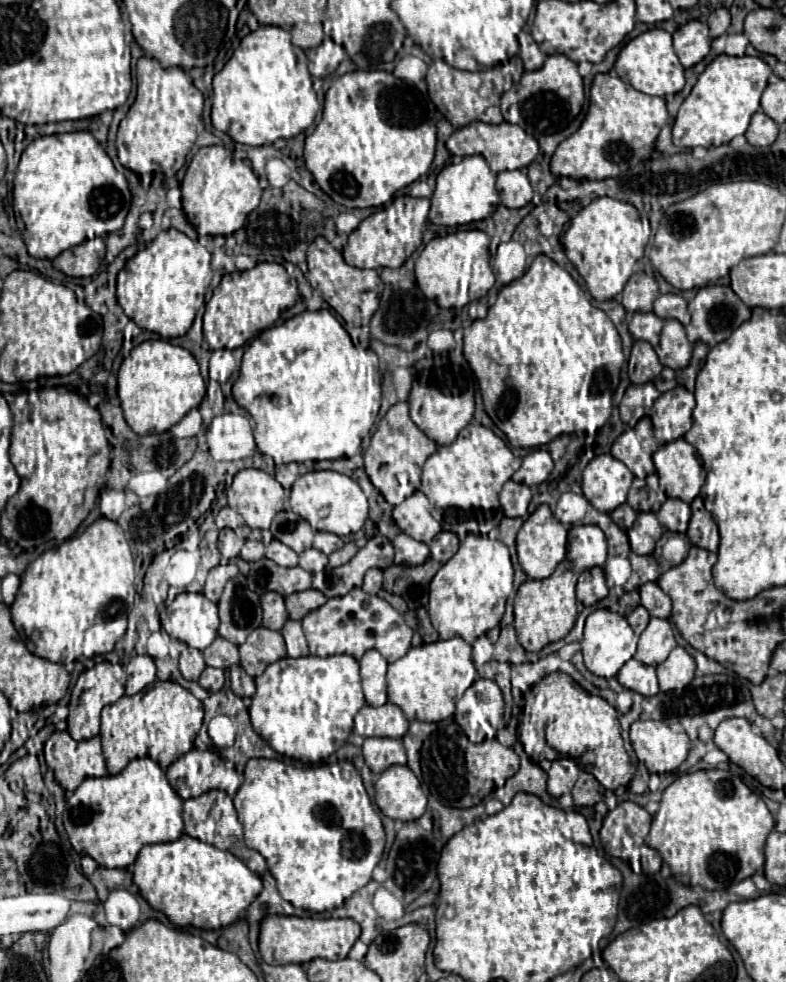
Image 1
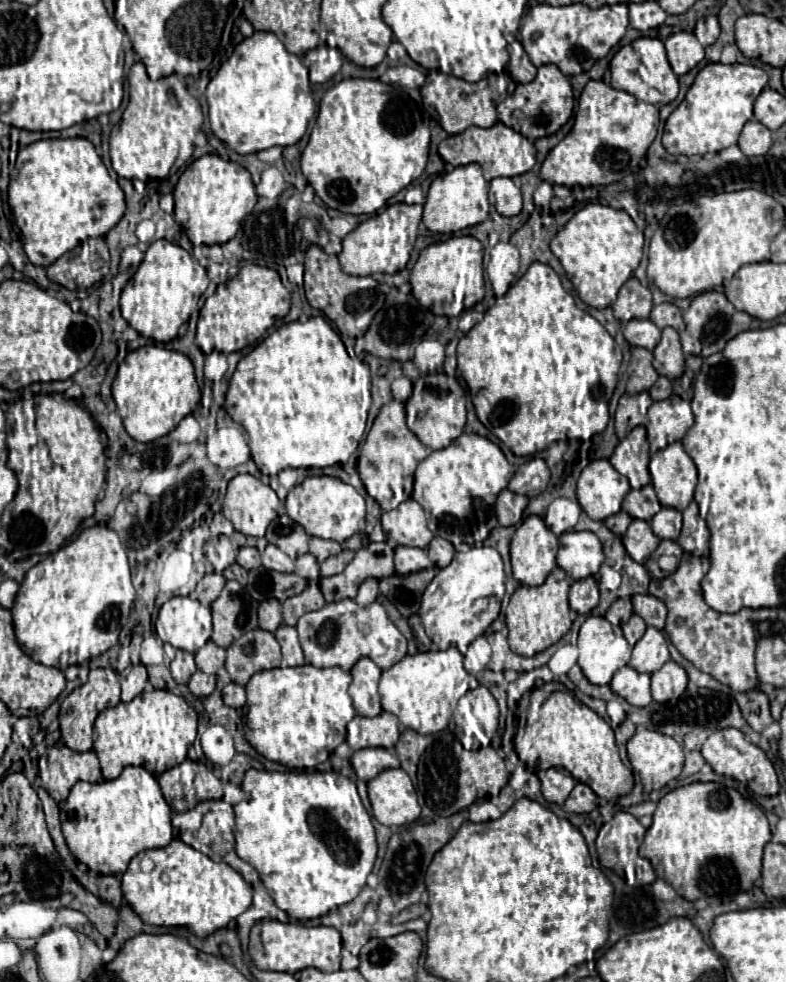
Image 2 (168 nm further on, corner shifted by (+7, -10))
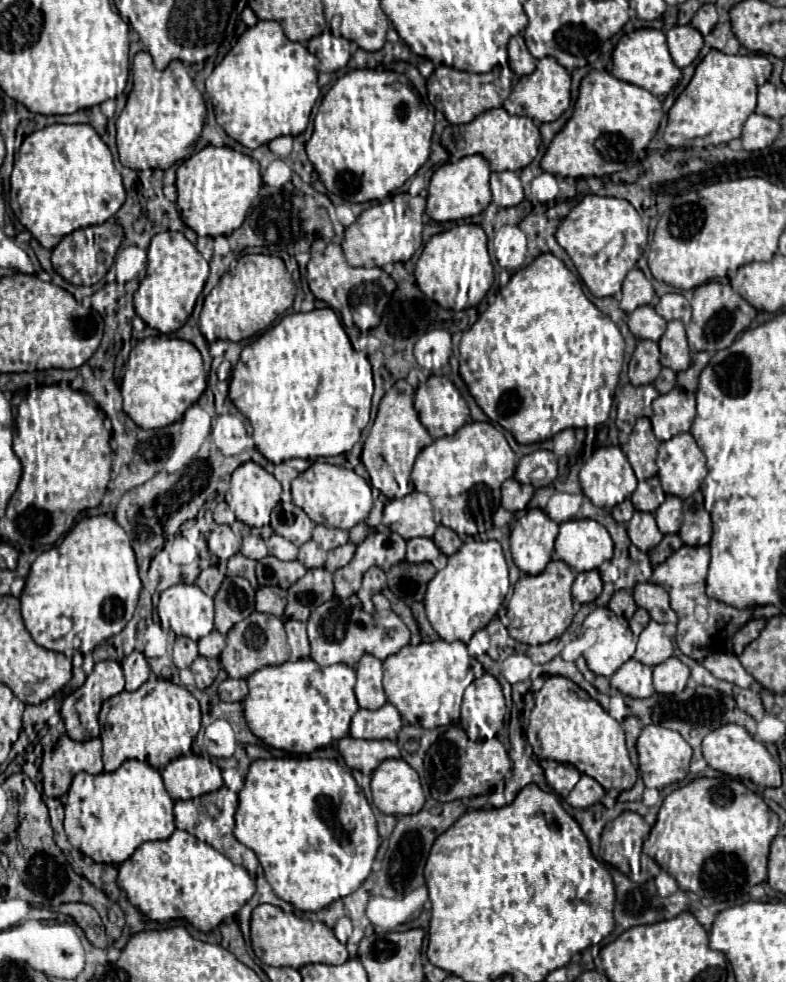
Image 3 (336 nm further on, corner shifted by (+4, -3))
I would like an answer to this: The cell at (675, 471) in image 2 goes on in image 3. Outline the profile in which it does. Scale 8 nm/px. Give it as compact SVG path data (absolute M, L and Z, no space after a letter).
M688 432L662 442L656 464L662 490L682 500L690 498L706 478L706 458Z

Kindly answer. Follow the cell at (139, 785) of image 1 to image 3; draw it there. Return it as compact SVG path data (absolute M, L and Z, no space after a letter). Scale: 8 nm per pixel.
M126 760L114 772L102 772L98 776L92 776L88 772L78 772L78 776L74 776L68 796L66 796L64 830L68 834L70 844L74 848L78 848L82 854L90 856L94 862L118 866L118 864L126 862L142 842L170 838L170 834L176 830L172 806L174 806L174 800L168 796L164 784L162 784L160 772L146 762Z

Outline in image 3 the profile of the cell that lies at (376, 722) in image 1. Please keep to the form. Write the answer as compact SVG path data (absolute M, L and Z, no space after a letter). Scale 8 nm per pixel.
M384 704L378 710L360 708L352 716L350 736L352 738L386 738L396 740L402 728L402 716L392 704Z

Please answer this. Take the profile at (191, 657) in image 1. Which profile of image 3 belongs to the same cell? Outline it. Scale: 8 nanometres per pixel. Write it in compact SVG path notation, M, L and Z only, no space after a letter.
M176 638L174 664L176 668L188 668L198 658L198 646L190 638Z

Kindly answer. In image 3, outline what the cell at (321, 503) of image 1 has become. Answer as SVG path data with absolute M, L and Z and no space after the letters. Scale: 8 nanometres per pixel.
M314 462L292 482L292 502L302 508L316 524L350 530L366 520L372 508L372 490L368 482L360 478L354 470L348 470L344 466L332 466L326 462Z

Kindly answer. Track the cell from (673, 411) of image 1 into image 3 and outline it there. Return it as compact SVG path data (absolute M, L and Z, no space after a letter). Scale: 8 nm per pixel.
M672 388L668 394L660 394L654 404L654 414L650 418L654 434L660 442L670 440L680 432L688 432L696 416L696 400L692 392L682 392L682 388Z

